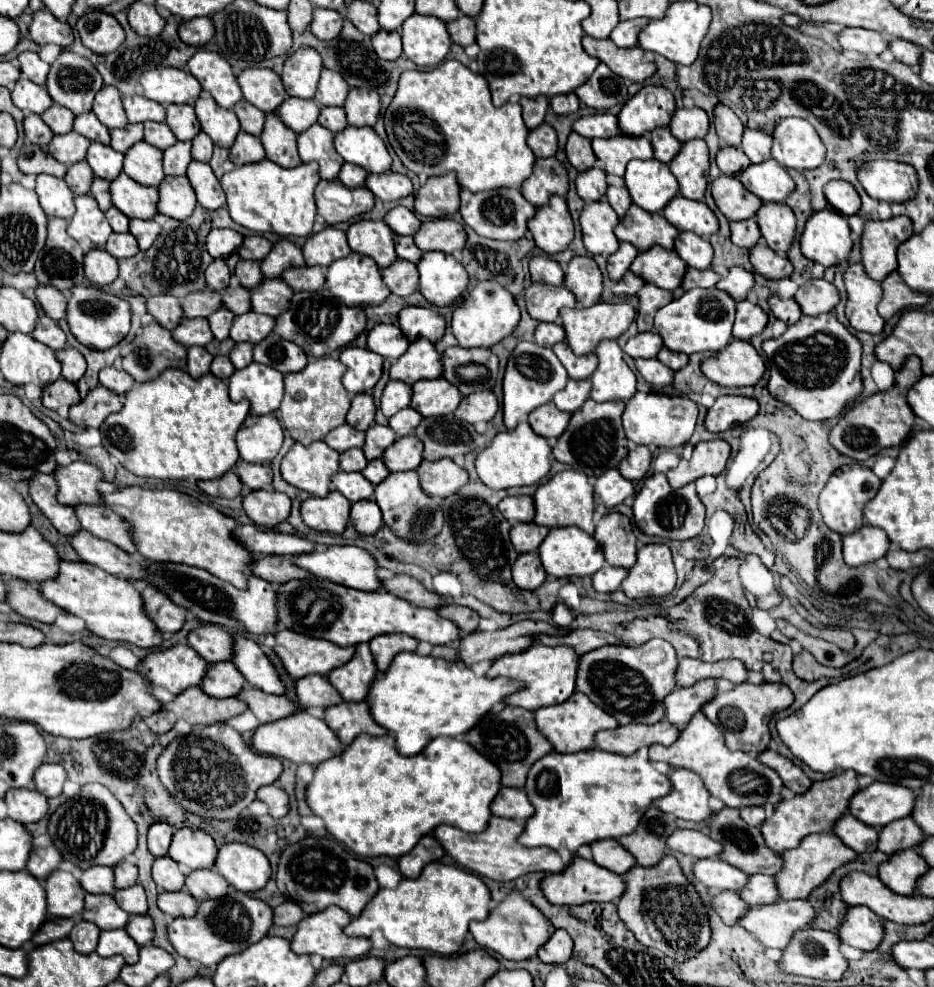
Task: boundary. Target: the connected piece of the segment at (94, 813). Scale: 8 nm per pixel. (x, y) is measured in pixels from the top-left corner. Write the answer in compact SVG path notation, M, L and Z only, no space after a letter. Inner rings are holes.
M98 783L84 785L80 795L74 799L68 799L64 805L60 805L52 815L48 823L48 833L52 835L54 845L60 849L66 861L88 869L94 865L116 865L124 861L130 853L134 853L138 845L138 829L136 823L128 817L126 809L120 805L120 801Z

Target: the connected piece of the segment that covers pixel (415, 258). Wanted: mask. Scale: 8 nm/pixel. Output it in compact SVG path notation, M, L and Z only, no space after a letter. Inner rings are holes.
M396 235L394 241L396 241L396 255L400 259L408 259L412 263L418 263L420 261L422 251L416 247L416 243L414 243L412 237L400 237L400 235Z

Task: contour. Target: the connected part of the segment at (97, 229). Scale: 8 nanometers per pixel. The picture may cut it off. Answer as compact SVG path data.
M80 195L74 199L74 203L76 203L76 213L68 223L68 235L76 241L90 239L96 247L104 247L112 229L104 213L98 209L96 199L92 195Z

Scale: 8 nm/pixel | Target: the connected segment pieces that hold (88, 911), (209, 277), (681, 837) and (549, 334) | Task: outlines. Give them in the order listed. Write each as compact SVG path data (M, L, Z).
M86 895L82 919L96 923L100 929L124 929L130 915L124 913L112 895Z
M214 259L206 269L206 285L208 289L224 291L230 281L230 269L224 259Z
M676 829L676 833L668 837L666 847L696 859L716 857L722 851L722 847L716 845L716 841L712 841L704 831L692 831L692 829Z
M540 323L536 327L534 337L540 347L554 347L558 341L566 339L566 333L564 333L564 327L560 327L556 323Z

